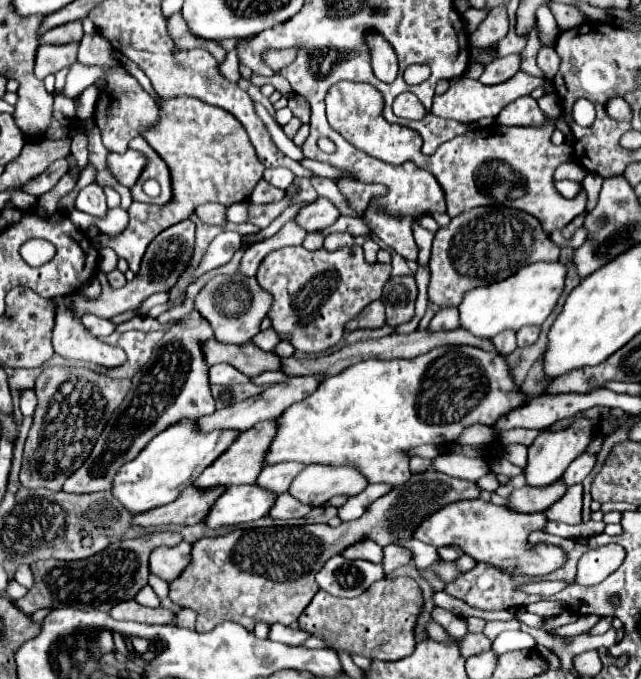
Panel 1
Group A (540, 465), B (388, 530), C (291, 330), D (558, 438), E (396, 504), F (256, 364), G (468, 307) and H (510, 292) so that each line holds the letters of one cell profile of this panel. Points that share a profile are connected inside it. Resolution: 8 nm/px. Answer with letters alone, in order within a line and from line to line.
A D
B E
C
F
G H

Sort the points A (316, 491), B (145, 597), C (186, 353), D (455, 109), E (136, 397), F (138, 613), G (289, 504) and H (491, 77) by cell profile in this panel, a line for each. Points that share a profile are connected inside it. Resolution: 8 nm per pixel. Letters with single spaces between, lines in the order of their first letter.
A
B
C E
D
F
G
H

